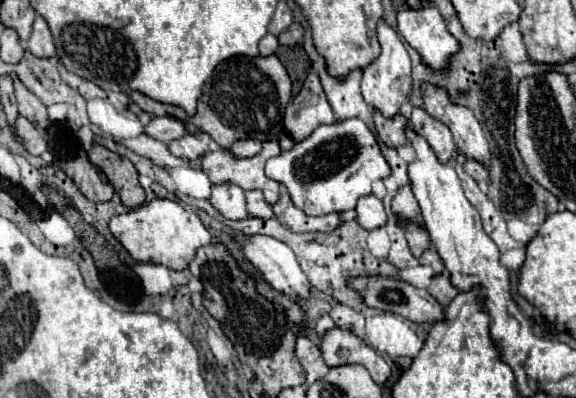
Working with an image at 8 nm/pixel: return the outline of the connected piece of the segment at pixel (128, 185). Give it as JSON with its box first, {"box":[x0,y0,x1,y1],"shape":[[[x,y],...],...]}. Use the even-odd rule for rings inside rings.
{"box":[89,143,145,209],"shape":[[[95,143],[93,149],[89,151],[89,161],[107,175],[125,207],[135,209],[145,203],[145,191],[139,185],[137,169],[129,159],[123,159],[117,153],[111,153],[103,145]]]}

